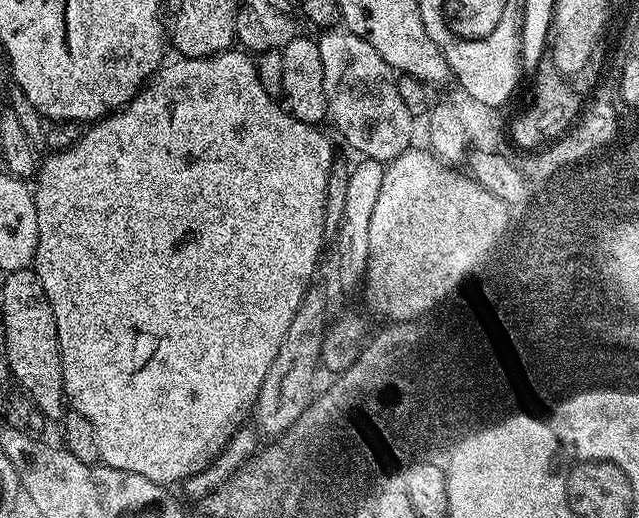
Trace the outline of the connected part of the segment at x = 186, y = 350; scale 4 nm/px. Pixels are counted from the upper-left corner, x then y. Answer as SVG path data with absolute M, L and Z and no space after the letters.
M231 47L225 53L215 53L213 57L177 58L179 61L167 60L158 72L143 85L141 91L122 109L117 109L109 117L95 121L83 132L74 145L58 152L51 152L41 158L36 170L36 180L32 185L34 202L36 203L36 223L38 224L38 246L32 262L34 274L40 279L44 287L44 295L48 295L48 303L52 303L52 315L56 319L56 335L60 343L60 359L62 360L62 374L64 375L64 391L69 408L75 413L84 415L92 428L96 430L96 443L100 443L101 464L111 465L120 471L132 471L136 475L144 475L144 479L152 479L152 483L174 487L174 484L185 483L190 477L202 469L209 467L220 452L229 443L239 428L251 420L255 412L261 385L269 368L272 367L284 335L296 316L297 308L304 299L306 289L315 280L314 268L318 265L318 256L322 253L322 236L326 233L326 188L330 185L330 164L334 161L334 149L330 141L317 125L309 125L290 114L290 110L283 107L275 98L264 91L264 83L260 83L260 75L255 58L238 47Z

